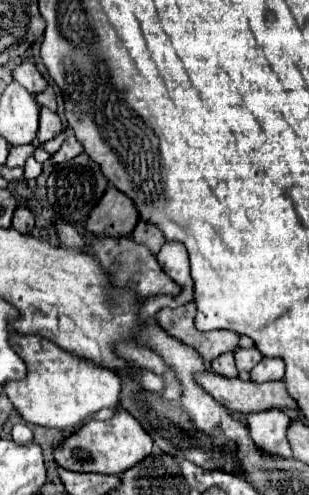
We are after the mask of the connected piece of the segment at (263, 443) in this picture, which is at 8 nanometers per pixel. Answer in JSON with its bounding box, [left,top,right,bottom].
[247,410,291,458]

